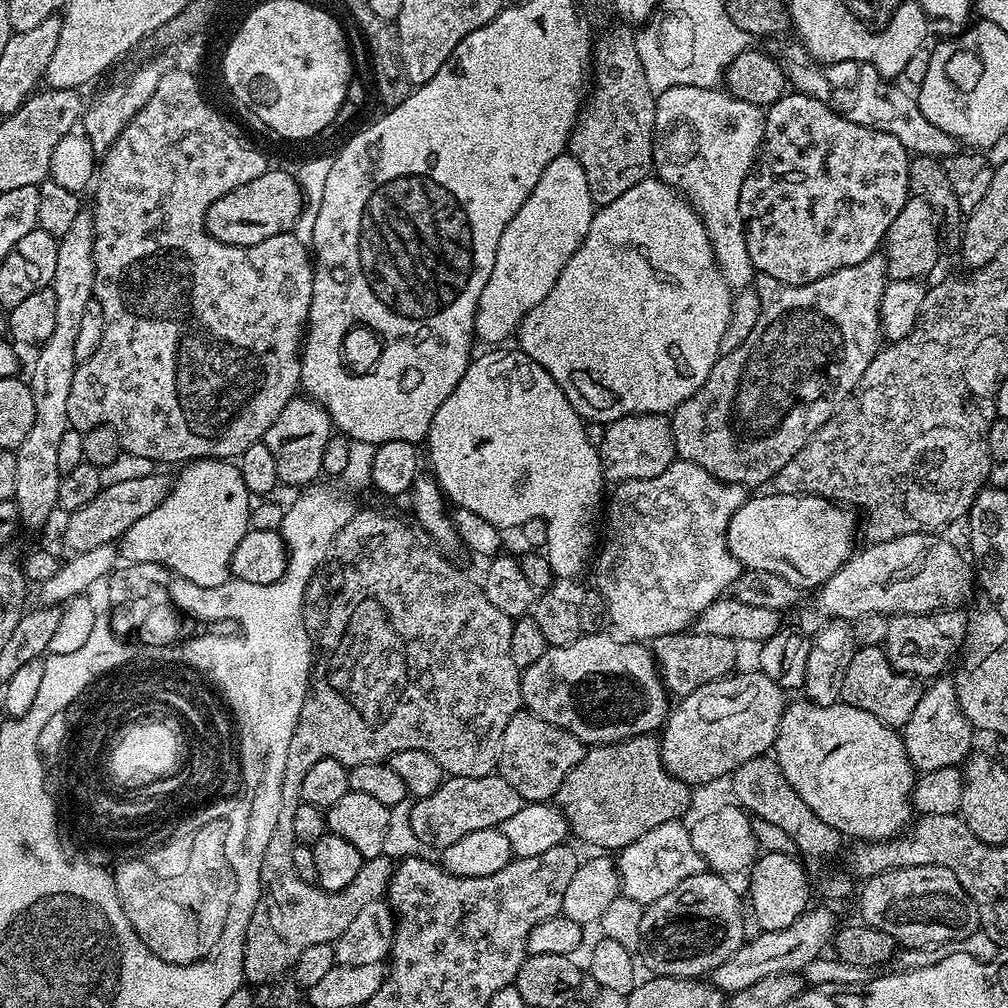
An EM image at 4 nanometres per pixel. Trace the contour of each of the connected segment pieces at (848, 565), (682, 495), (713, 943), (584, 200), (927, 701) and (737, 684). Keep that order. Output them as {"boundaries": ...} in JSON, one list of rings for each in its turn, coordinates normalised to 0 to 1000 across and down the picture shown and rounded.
{"boundaries":[[[[910,526],[907,530],[892,531],[891,534],[883,535],[882,538],[862,539],[860,543],[850,545],[845,553],[841,555],[830,566],[811,584],[812,601],[817,607],[818,612],[845,616],[847,613],[855,612],[857,608],[875,608],[880,611],[886,610],[909,610],[911,608],[923,608],[936,606],[938,603],[953,602],[955,598],[963,591],[964,583],[966,587],[967,566],[963,557],[938,535],[936,531],[924,529],[920,526]]],[[[672,454],[649,474],[621,476],[608,484],[611,485],[607,497],[601,500],[603,513],[598,513],[597,535],[589,552],[589,583],[601,593],[606,622],[612,623],[616,632],[632,637],[646,637],[657,629],[686,624],[690,611],[717,592],[734,572],[736,562],[722,545],[722,519],[738,500],[739,481],[721,480],[696,466],[696,462]]],[[[699,863],[673,875],[665,887],[657,887],[653,895],[640,900],[633,948],[637,956],[639,951],[644,965],[694,970],[706,965],[712,954],[720,954],[720,950],[738,936],[734,906],[736,889],[726,882],[722,873],[725,872]]],[[[566,153],[550,157],[550,161],[546,161],[542,169],[538,169],[538,177],[534,177],[534,185],[526,188],[526,196],[518,200],[518,208],[514,208],[514,212],[506,216],[502,228],[498,228],[498,240],[494,240],[490,268],[486,268],[486,276],[482,276],[478,296],[474,296],[474,308],[470,315],[470,333],[473,338],[481,337],[484,340],[481,342],[496,343],[503,338],[500,336],[507,329],[509,332],[515,326],[518,315],[522,315],[522,312],[530,308],[530,304],[534,304],[534,300],[538,300],[542,292],[546,292],[550,280],[554,280],[554,272],[558,272],[562,260],[565,260],[573,244],[577,244],[585,228],[588,209],[585,185],[581,185],[581,173],[575,162]]],[[[929,673],[925,679],[913,688],[911,701],[903,708],[903,716],[895,723],[899,748],[903,752],[906,763],[916,768],[923,764],[935,764],[935,760],[943,762],[955,759],[959,755],[964,742],[966,723],[961,718],[949,694],[949,680],[938,673]]],[[[753,665],[733,667],[688,685],[672,697],[675,698],[672,702],[670,699],[664,705],[662,715],[653,730],[655,747],[659,763],[677,777],[691,780],[704,776],[705,773],[725,771],[726,766],[736,760],[736,756],[744,756],[744,752],[752,752],[767,745],[772,716],[776,716],[776,708],[780,701],[779,684],[773,683]]]]}

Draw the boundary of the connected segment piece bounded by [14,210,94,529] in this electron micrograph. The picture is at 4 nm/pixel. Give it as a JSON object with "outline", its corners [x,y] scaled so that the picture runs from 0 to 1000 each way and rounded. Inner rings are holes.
{"outline":[[[81,208],[77,216],[58,238],[58,260],[50,285],[54,288],[57,305],[54,331],[39,342],[36,358],[32,361],[30,380],[34,391],[34,423],[26,431],[22,442],[15,445],[18,458],[18,478],[15,498],[20,507],[20,518],[25,525],[40,524],[52,508],[57,507],[58,482],[61,468],[58,466],[58,438],[69,427],[67,420],[67,396],[73,379],[76,358],[73,343],[79,328],[79,316],[83,314],[85,300],[92,298],[93,288],[93,224],[90,209]]]}

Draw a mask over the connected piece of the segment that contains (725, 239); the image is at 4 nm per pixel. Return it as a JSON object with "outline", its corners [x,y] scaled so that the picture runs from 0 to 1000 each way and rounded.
{"outline":[[[669,85],[652,94],[647,138],[650,174],[657,182],[671,188],[694,213],[706,241],[710,262],[718,273],[718,279],[727,288],[743,285],[748,278],[748,267],[744,260],[744,252],[740,248],[738,221],[734,211],[734,193],[736,181],[740,181],[742,170],[750,162],[750,153],[754,150],[754,142],[757,139],[758,111],[755,104],[736,101],[736,97],[723,95],[721,90],[713,86]]]}

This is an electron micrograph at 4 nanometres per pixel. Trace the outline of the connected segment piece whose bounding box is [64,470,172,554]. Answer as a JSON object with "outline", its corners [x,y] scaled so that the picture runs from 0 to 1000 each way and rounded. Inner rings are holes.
{"outline":[[[153,466],[145,474],[132,474],[129,478],[116,478],[113,482],[100,484],[91,497],[85,498],[81,506],[73,506],[66,509],[63,520],[63,540],[68,549],[74,550],[93,546],[96,542],[115,540],[120,532],[138,518],[145,514],[149,506],[157,506],[157,502],[167,493],[171,484],[171,476],[163,473],[162,467]]]}

